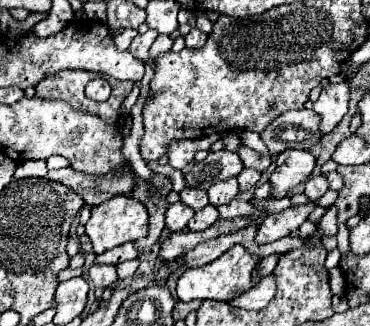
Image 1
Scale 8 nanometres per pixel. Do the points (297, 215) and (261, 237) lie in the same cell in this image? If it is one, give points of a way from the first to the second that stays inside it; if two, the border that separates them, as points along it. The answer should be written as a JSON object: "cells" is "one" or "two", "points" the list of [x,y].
{"cells":"one","points":[[266,231],[260,233]]}

